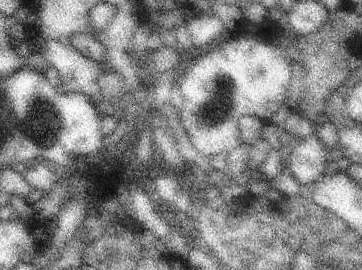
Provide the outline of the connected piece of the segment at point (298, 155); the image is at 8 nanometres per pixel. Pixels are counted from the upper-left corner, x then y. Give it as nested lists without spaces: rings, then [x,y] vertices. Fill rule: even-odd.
[[[317,134],[307,136],[305,140],[299,140],[287,158],[287,168],[293,174],[293,178],[303,184],[317,184],[323,178],[323,168],[327,166],[329,158],[335,152],[329,152],[323,142],[317,138]]]

